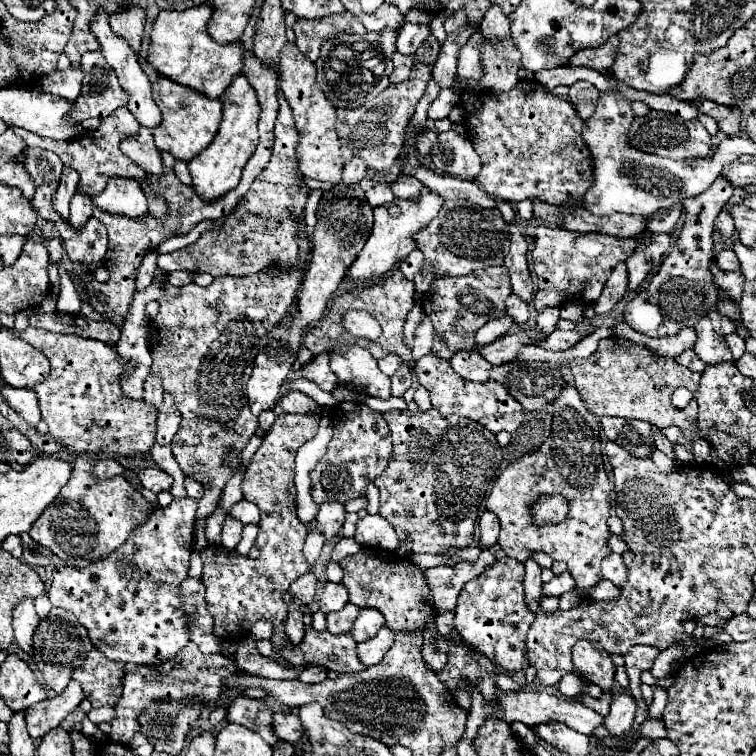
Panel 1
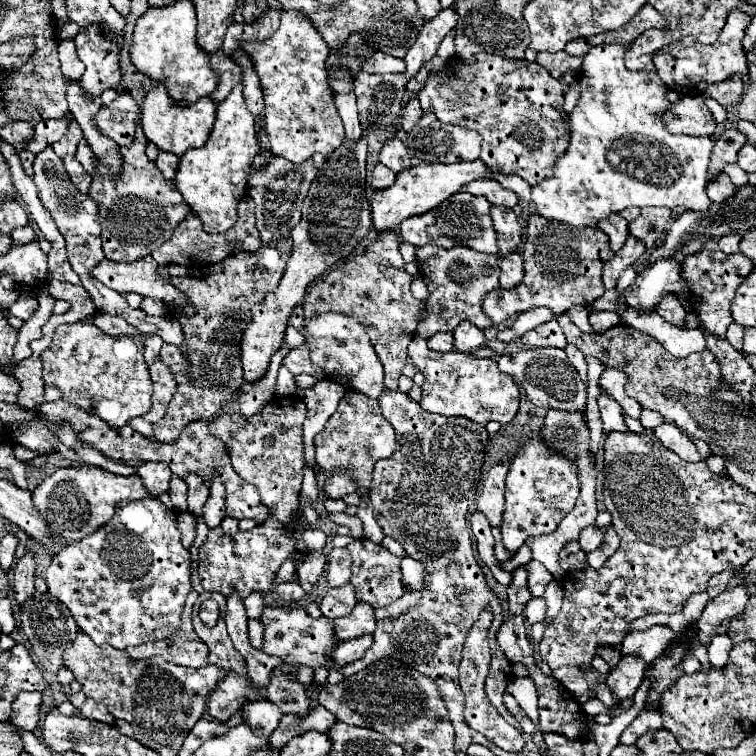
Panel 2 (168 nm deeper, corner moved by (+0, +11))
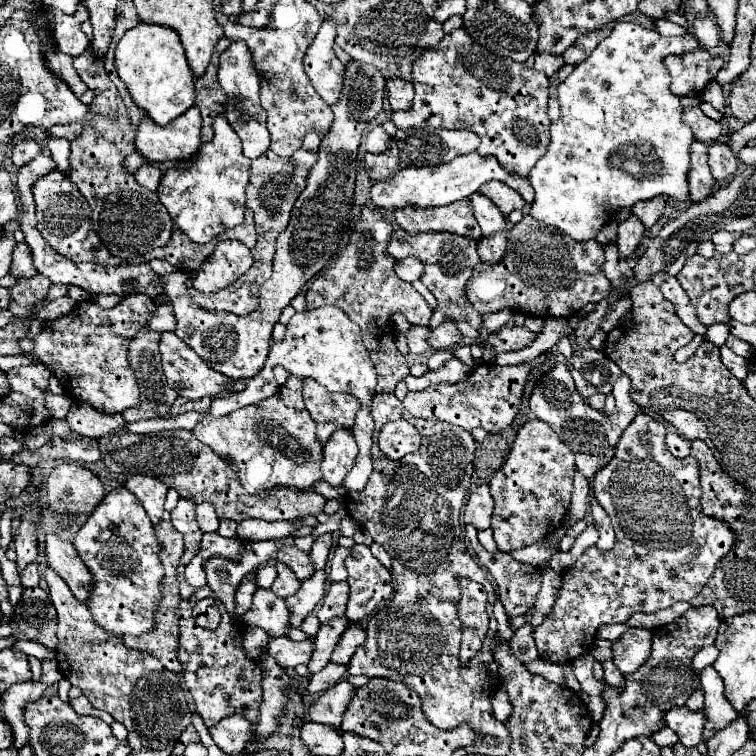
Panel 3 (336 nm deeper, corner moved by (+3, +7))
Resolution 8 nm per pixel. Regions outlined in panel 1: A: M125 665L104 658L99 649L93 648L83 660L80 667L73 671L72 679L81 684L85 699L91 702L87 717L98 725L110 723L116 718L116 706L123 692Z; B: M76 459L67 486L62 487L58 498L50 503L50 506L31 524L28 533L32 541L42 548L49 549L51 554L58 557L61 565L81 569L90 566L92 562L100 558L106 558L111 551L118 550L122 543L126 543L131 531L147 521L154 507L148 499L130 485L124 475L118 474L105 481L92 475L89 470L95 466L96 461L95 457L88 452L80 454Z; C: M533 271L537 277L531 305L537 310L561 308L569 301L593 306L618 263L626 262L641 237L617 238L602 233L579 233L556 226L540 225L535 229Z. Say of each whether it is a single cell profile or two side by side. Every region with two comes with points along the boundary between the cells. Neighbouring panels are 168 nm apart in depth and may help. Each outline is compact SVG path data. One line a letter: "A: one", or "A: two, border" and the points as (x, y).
A: one
B: one
C: one

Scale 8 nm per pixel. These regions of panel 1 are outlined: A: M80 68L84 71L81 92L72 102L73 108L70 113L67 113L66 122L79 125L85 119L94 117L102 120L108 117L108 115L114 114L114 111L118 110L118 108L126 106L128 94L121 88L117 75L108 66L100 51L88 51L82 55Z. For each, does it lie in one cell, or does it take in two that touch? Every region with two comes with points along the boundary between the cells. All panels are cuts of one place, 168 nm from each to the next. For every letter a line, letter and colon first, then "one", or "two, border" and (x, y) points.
A: one

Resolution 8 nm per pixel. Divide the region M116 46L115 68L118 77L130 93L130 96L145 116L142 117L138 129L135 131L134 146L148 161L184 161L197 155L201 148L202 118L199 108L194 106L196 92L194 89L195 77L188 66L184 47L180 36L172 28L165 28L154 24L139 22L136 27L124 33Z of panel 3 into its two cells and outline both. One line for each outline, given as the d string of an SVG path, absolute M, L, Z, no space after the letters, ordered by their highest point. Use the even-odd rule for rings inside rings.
M139 22L119 41L114 58L118 77L145 116L158 126L167 126L192 107L196 96L195 77L188 66L180 36L172 28Z
M194 105L186 110L186 113L172 120L167 126L158 126L148 116L144 116L135 131L134 146L136 151L140 152L148 161L192 161L201 148L202 124L200 110Z

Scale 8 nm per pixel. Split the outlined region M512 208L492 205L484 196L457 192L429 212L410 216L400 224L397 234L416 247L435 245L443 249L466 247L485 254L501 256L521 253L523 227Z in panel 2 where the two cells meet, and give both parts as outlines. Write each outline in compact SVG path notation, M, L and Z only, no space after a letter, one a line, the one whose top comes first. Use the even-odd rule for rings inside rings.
M457 192L429 212L410 216L400 224L397 234L416 247L435 245L443 249L466 247L485 254L499 255L497 231L491 219L492 204L484 196Z
M492 205L491 219L497 231L499 255L509 256L521 253L524 242L523 227L512 208Z

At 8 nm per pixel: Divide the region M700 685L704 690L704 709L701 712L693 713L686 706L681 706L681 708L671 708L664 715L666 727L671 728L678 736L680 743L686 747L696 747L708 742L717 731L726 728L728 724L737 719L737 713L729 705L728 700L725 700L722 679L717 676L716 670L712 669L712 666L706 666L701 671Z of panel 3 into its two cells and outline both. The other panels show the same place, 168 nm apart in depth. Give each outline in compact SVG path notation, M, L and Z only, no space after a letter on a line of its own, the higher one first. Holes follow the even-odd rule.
M706 666L701 671L700 685L704 690L702 713L706 723L702 731L702 743L705 743L711 740L721 728L726 728L737 719L737 713L729 705L728 700L725 700L722 679L717 676L712 666Z
M686 706L671 708L664 715L666 727L678 736L680 743L686 747L696 747L702 743L702 731L706 718L702 711L693 713Z

